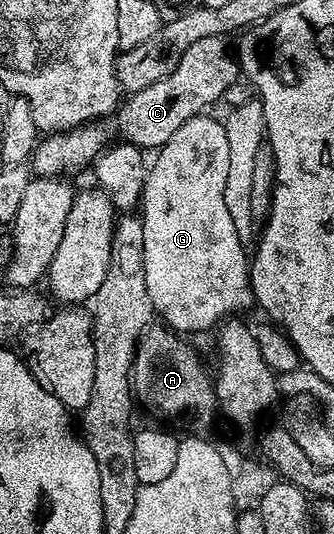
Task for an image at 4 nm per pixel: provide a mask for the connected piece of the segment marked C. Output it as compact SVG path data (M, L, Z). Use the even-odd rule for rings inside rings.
M205 36L205 40L189 44L177 68L173 68L173 72L169 72L165 80L157 80L157 84L149 84L149 88L130 95L116 109L110 121L103 120L98 124L73 126L70 130L48 133L36 145L35 152L29 159L29 166L35 169L36 175L44 178L71 176L67 174L75 174L86 166L88 169L112 141L111 126L115 129L116 139L131 142L137 147L158 148L165 145L169 136L173 136L173 132L177 132L177 128L181 128L185 120L210 111L210 106L222 99L226 89L240 81L239 63L236 55L227 51L227 42L228 39L223 36Z

